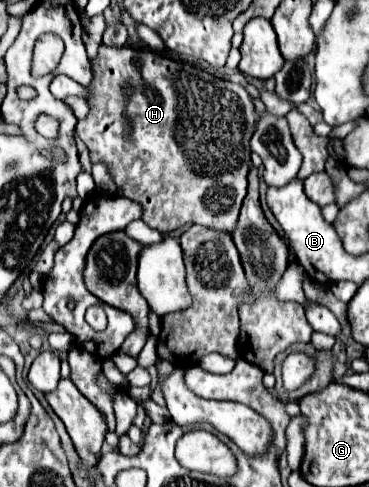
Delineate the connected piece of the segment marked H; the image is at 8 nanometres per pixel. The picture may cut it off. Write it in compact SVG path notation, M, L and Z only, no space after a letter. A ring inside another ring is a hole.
M100 46L96 60L92 62L92 72L94 78L92 82L86 86L88 90L88 106L90 112L84 120L78 120L78 136L84 140L84 144L90 150L90 160L92 162L102 162L108 166L110 176L114 178L116 186L122 190L122 194L138 204L142 204L144 208L144 216L142 220L158 230L158 232L172 232L180 226L186 224L202 224L208 226L212 230L224 230L228 234L234 232L234 226L238 222L238 212L240 212L240 204L246 196L246 176L248 176L248 168L250 168L250 138L254 134L254 126L256 126L256 112L254 112L254 102L250 98L250 94L246 92L246 88L242 88L240 84L232 84L226 80L220 80L200 68L194 68L190 64L166 58L162 54L154 54L146 48L110 48L110 46Z

